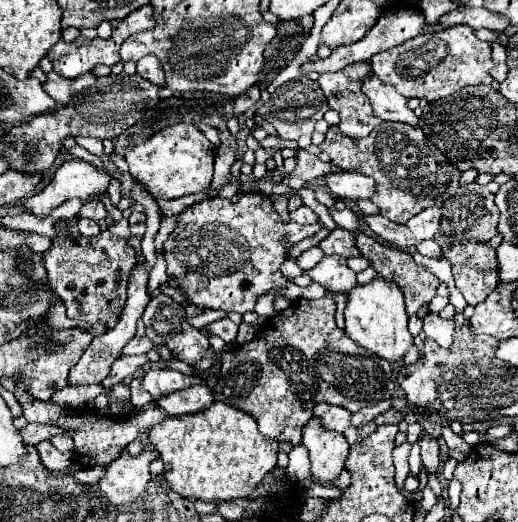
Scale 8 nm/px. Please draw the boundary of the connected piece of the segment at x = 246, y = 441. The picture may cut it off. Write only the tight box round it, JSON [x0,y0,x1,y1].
[149,403,279,501]

